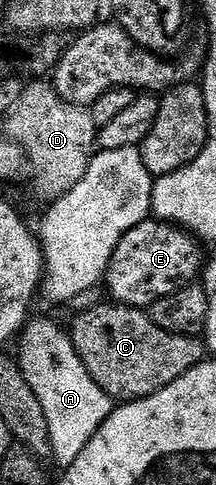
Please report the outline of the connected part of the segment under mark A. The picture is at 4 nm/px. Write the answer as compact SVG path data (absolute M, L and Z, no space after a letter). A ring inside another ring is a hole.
M36 318L20 335L19 365L27 384L31 384L31 392L39 396L39 404L47 416L52 457L57 457L61 468L68 468L108 420L109 413L115 409L115 402L105 387L93 379L85 361L78 356L70 331L60 330L49 318Z

